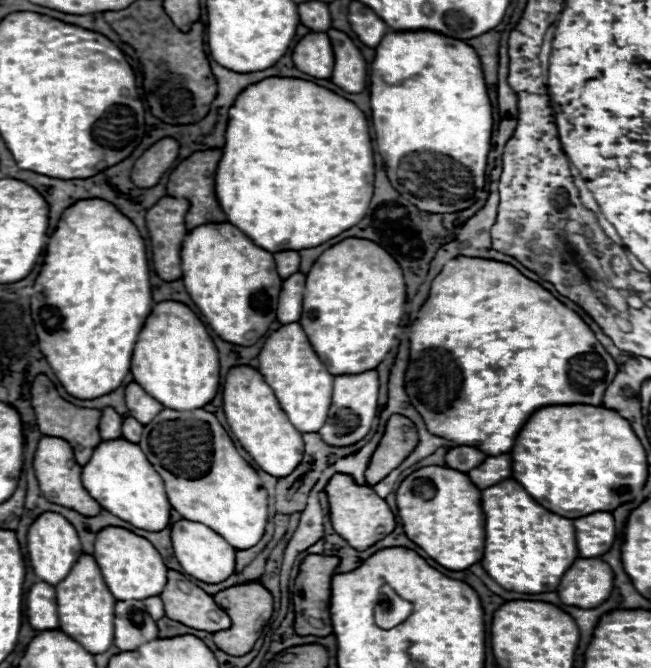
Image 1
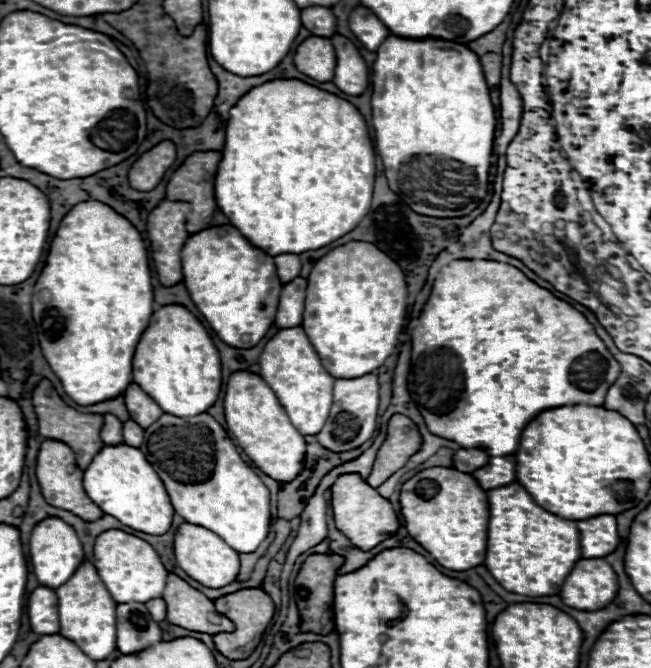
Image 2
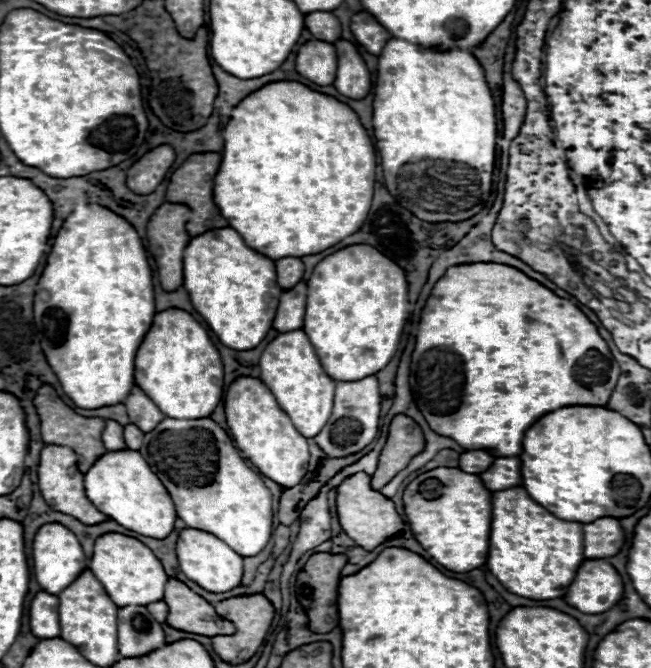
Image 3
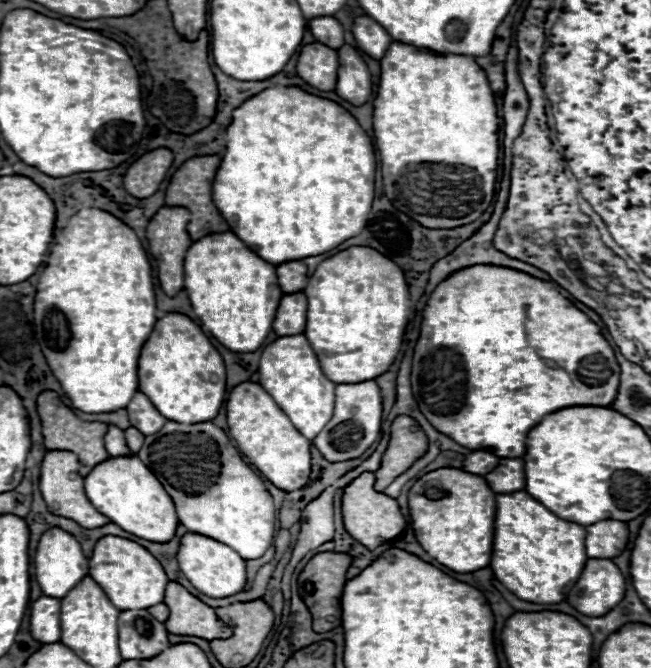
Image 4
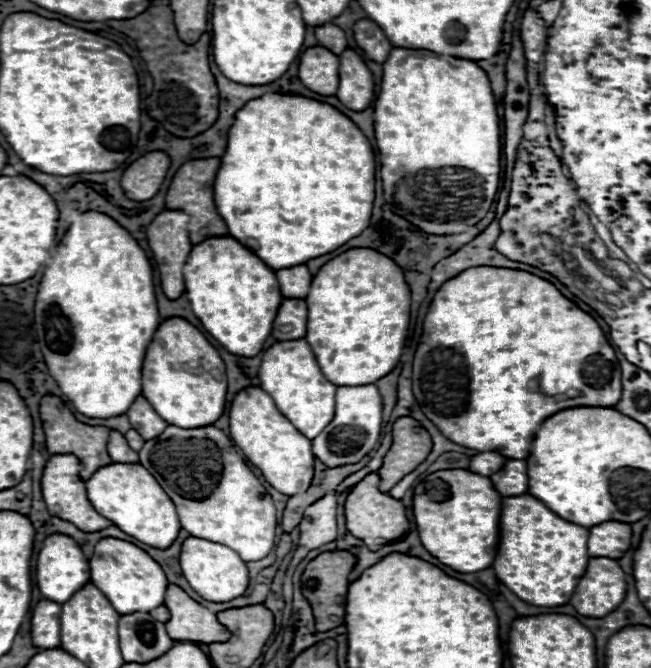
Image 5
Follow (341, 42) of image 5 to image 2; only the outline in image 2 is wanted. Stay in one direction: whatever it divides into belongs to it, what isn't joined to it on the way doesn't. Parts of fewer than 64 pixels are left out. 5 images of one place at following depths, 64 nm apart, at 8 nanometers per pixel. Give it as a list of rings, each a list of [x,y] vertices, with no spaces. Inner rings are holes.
[[[306,8],[302,16],[302,26],[308,28],[314,36],[332,38],[336,34],[336,16],[328,8]]]

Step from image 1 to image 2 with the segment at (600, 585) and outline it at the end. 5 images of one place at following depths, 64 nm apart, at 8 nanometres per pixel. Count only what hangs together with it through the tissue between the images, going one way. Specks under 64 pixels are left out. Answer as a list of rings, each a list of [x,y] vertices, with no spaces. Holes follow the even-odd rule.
[[[582,558],[566,578],[560,598],[566,606],[596,612],[606,608],[614,600],[618,588],[618,576],[604,558]]]

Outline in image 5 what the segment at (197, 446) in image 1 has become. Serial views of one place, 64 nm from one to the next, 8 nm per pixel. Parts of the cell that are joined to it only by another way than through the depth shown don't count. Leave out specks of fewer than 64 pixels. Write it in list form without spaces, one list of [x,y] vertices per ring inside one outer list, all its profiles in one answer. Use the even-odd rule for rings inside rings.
[[[168,426],[162,436],[148,440],[138,456],[140,464],[176,504],[180,524],[190,536],[224,544],[244,562],[258,562],[272,552],[278,526],[272,496],[222,430],[214,426],[194,430]]]

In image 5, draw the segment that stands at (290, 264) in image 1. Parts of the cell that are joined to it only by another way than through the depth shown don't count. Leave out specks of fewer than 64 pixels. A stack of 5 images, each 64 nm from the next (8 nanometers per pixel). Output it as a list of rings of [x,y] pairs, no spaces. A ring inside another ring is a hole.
[[[294,266],[288,270],[278,270],[278,284],[280,284],[280,292],[286,298],[306,298],[310,292],[310,280],[312,274],[308,272],[306,266]]]

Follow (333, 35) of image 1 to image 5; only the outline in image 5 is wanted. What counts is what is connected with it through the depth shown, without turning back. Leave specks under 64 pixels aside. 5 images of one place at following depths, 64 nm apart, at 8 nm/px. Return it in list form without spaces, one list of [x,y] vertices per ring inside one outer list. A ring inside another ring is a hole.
[[[348,48],[340,56],[340,72],[342,80],[338,84],[338,100],[354,112],[366,110],[374,98],[374,80],[364,60]]]

